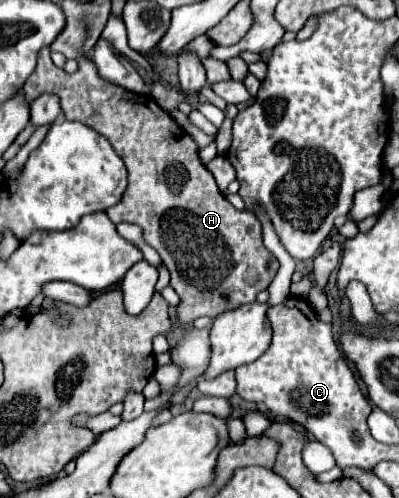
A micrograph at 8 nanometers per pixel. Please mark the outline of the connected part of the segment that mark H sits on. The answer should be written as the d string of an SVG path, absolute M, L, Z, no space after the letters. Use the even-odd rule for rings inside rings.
M48 46L40 50L36 70L28 76L22 90L28 102L42 92L58 94L66 120L82 122L98 134L106 136L116 154L124 160L128 170L128 186L122 194L122 200L108 208L106 214L114 224L132 222L142 226L144 240L160 254L170 270L170 286L180 296L176 314L182 326L194 322L200 316L216 318L226 310L236 310L244 304L250 304L256 300L258 292L270 286L280 268L280 262L264 248L258 218L248 210L236 210L224 198L212 172L200 162L196 142L184 134L184 130L170 118L166 110L158 106L154 98L124 92L124 88L116 88L114 84L104 84L104 80L96 76L96 68L90 60L82 60L76 74L66 74L62 68L52 64Z

